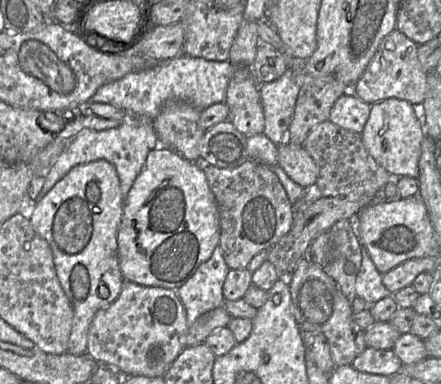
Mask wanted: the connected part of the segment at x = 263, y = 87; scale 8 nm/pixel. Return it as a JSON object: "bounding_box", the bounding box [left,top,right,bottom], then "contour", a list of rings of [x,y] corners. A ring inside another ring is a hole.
{"bounding_box":[259,69,300,144],"contour":[[[287,69],[272,82],[259,83],[261,104],[264,113],[264,131],[274,144],[284,142],[292,121],[300,91],[299,74]]]}

